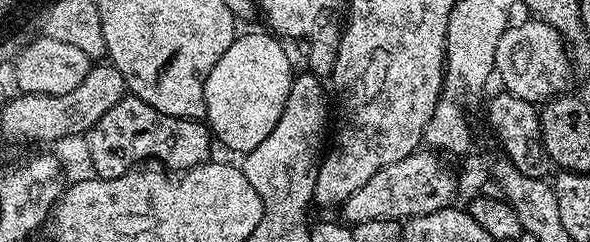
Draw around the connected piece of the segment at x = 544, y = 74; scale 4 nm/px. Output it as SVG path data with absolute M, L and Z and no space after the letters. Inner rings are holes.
M527 18L524 24L512 23L501 34L501 42L497 42L497 80L506 91L530 104L539 106L553 96L564 95L570 89L567 87L571 84L571 68L573 60L563 35L544 20Z

